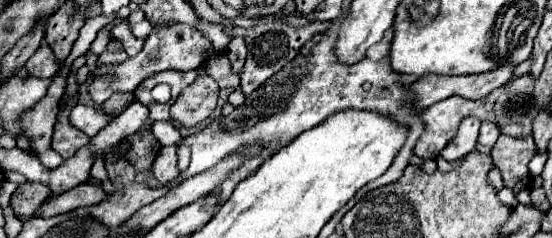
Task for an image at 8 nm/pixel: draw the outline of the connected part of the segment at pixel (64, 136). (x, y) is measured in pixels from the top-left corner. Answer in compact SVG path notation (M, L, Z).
M71 71L67 80L66 92L67 100L64 100L60 105L60 110L57 115L57 124L55 124L55 134L53 134L53 142L51 148L55 152L59 152L65 160L71 158L81 146L85 146L89 142L89 136L77 128L73 128L69 124L68 116L72 108L79 100L78 84L76 82L76 71Z

